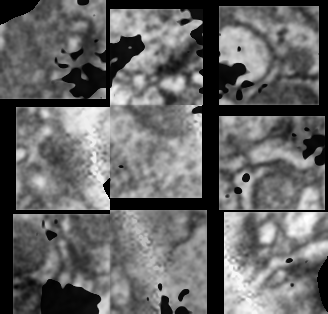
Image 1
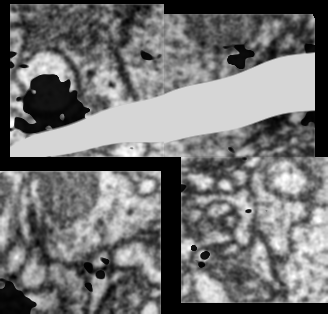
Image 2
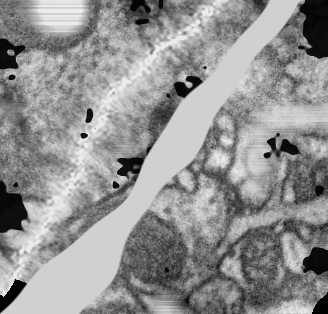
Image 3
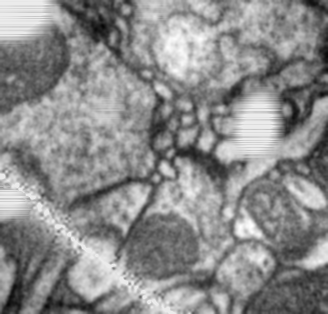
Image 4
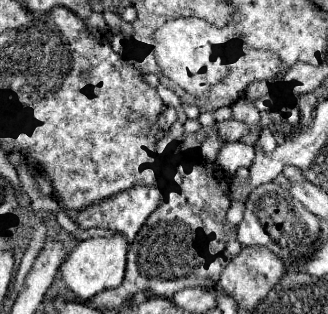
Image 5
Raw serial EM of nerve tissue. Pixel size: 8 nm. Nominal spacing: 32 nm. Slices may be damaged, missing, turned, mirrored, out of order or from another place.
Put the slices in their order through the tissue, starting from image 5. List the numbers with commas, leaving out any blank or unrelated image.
5, 4, 3, 2, 1

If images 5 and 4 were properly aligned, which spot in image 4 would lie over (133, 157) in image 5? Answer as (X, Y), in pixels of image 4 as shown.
(128, 152)

